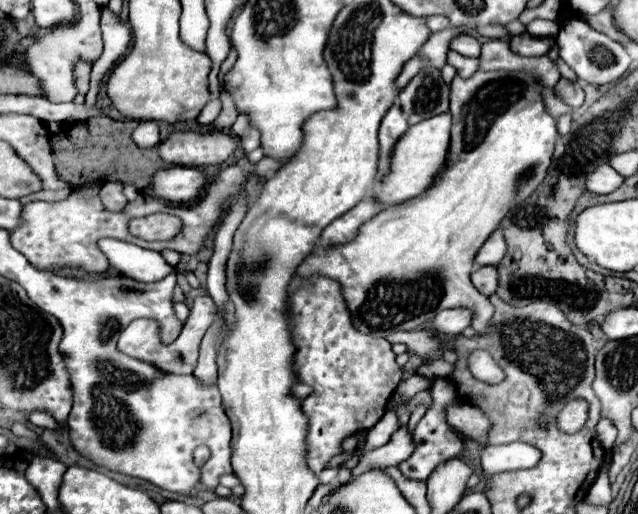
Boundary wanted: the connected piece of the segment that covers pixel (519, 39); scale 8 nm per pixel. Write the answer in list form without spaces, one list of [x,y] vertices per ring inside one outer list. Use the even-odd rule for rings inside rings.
[[[524,32],[524,34],[512,36],[508,44],[510,44],[510,50],[520,56],[542,56],[542,54],[548,54],[550,46],[554,44],[554,38],[550,38],[550,36],[536,38],[536,36],[530,36],[528,32]]]

